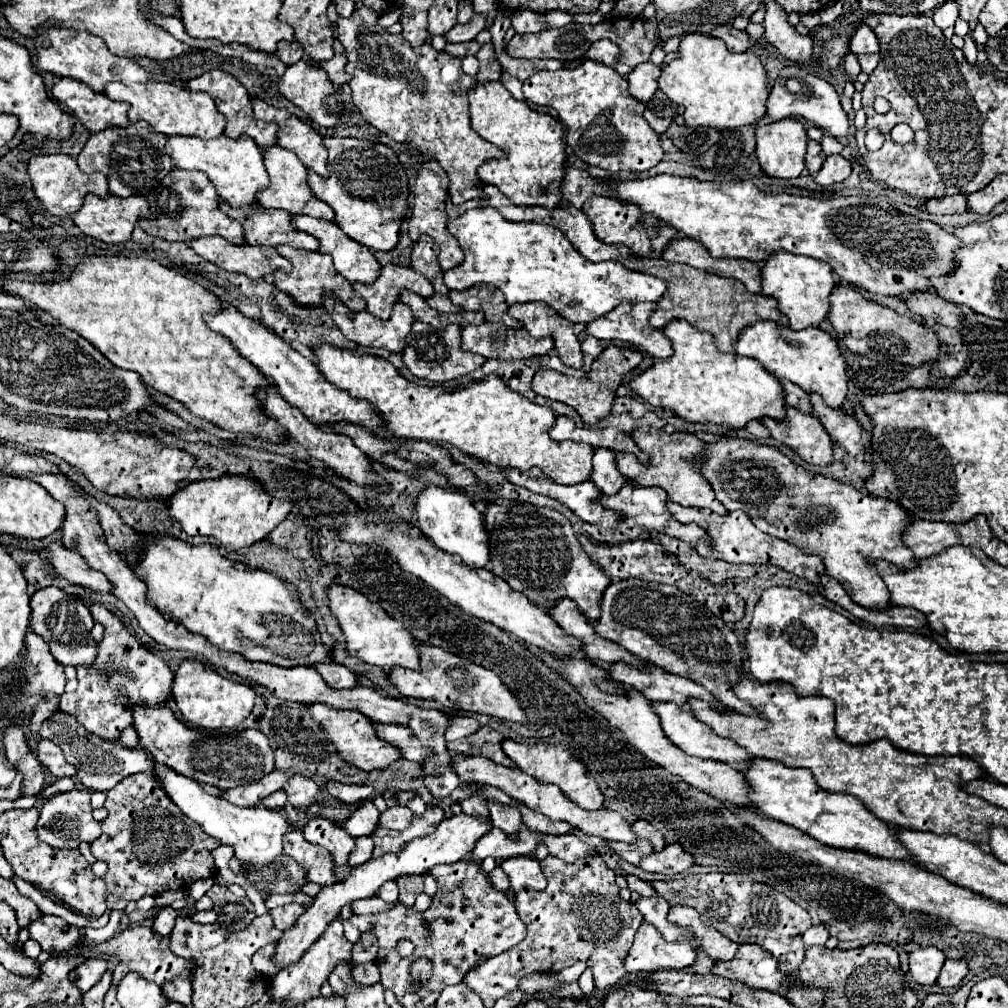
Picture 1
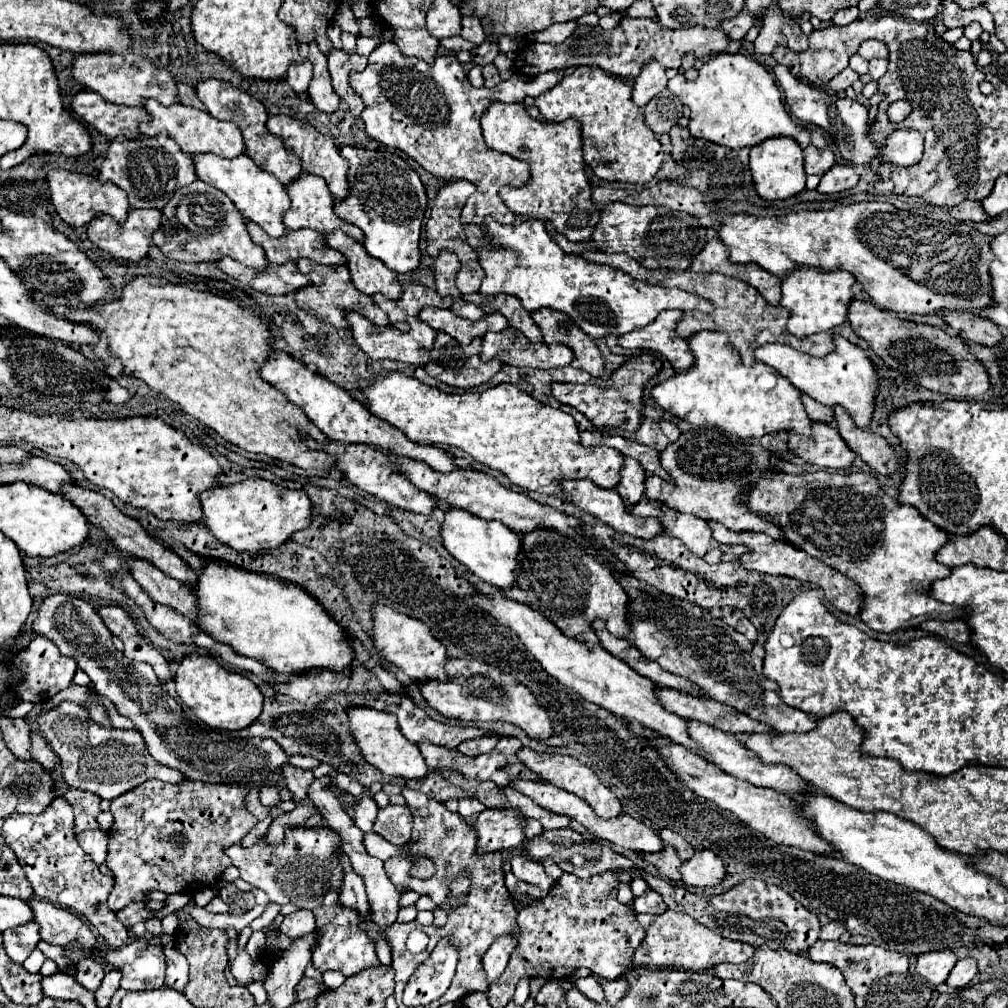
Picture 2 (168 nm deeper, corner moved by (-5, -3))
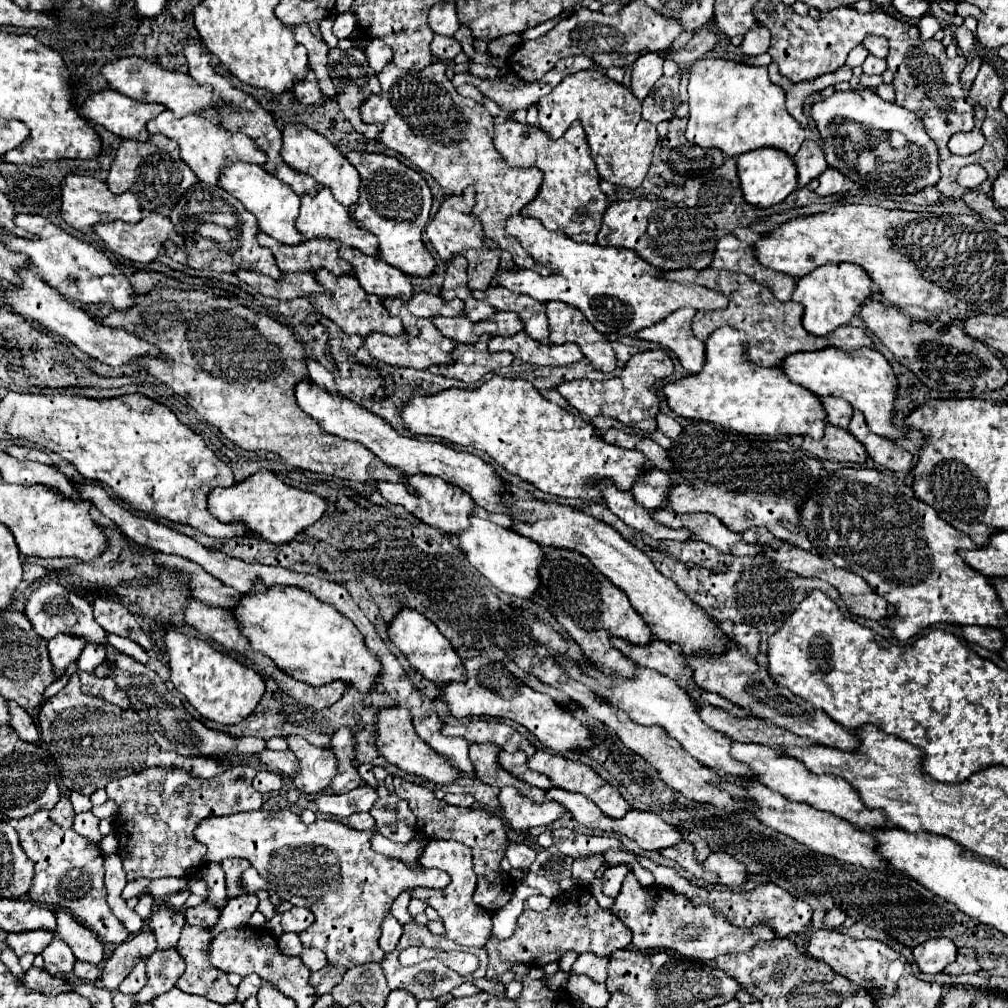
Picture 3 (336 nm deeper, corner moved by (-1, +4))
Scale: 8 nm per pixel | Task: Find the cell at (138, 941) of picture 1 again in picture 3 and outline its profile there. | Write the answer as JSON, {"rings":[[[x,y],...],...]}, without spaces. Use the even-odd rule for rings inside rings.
{"rings":[[[139,959],[131,973],[121,981],[119,991],[123,993],[139,993],[147,985],[147,959]]]}

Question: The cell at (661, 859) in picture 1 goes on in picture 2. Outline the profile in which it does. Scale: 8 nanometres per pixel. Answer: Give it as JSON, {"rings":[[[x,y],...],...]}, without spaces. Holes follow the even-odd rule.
{"rings":[[[697,850],[695,856],[679,868],[679,872],[687,886],[693,886],[699,890],[713,888],[727,878],[723,860],[715,856],[711,850]]]}

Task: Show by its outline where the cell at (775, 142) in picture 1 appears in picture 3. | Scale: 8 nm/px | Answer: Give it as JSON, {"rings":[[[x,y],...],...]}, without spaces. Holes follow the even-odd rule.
{"rings":[[[755,149],[751,153],[743,153],[743,157],[737,157],[737,169],[745,201],[755,207],[771,207],[781,203],[791,191],[797,189],[795,163],[781,149]]]}

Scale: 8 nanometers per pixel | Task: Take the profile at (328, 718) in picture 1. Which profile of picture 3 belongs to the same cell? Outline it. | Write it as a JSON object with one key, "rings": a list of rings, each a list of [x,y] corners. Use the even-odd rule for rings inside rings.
{"rings":[[[381,707],[375,713],[375,733],[377,733],[377,751],[393,765],[405,773],[419,775],[433,783],[453,783],[459,777],[459,771],[453,769],[443,757],[439,757],[425,741],[421,741],[411,725],[411,713],[403,707]]]}

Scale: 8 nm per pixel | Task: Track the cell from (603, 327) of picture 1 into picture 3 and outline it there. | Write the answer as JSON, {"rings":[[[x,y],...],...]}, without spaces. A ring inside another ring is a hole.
{"rings":[[[691,307],[677,309],[675,313],[671,313],[671,317],[665,317],[663,321],[659,321],[659,325],[651,325],[639,331],[637,337],[671,349],[687,373],[697,373],[703,367],[705,347],[691,333],[693,315],[695,315],[695,309]]]}

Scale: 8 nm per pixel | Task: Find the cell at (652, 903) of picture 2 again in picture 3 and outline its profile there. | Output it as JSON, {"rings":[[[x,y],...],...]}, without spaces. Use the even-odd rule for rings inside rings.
{"rings":[[[633,863],[633,867],[631,867],[631,871],[635,873],[635,877],[639,879],[639,883],[643,885],[643,887],[651,887],[651,885],[655,885],[655,879],[653,879],[653,875],[651,875],[651,871],[647,871],[647,869],[643,869],[639,863]]]}

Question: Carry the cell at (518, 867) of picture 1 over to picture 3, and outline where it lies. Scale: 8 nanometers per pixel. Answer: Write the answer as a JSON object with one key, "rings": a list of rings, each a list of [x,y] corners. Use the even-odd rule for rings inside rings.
{"rings":[[[509,843],[507,847],[507,859],[513,869],[523,869],[527,871],[529,865],[535,861],[535,851],[523,843]]]}

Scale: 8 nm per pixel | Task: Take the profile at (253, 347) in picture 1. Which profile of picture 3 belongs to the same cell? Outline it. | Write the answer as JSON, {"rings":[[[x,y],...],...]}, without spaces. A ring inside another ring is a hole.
{"rings":[[[303,379],[303,381],[297,383],[295,397],[297,397],[299,407],[307,415],[311,415],[327,433],[365,445],[381,461],[385,461],[391,467],[397,467],[399,471],[405,471],[405,473],[411,473],[411,475],[415,475],[415,473],[437,475],[443,481],[461,487],[465,493],[471,495],[471,499],[477,505],[481,505],[489,513],[507,513],[507,509],[503,507],[503,503],[499,499],[499,493],[503,491],[503,479],[481,457],[475,457],[473,453],[467,453],[467,451],[451,449],[451,447],[447,447],[445,443],[439,443],[439,441],[421,441],[421,439],[415,439],[415,437],[399,435],[379,415],[365,411],[361,405],[355,405],[355,401],[347,401],[341,395],[329,393],[327,389],[319,387],[311,379]]]}

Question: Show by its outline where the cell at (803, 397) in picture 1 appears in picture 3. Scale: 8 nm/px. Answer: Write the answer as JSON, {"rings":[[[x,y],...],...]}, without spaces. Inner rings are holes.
{"rings":[[[821,397],[821,405],[823,405],[823,409],[827,413],[827,421],[831,425],[847,429],[849,421],[851,421],[851,415],[853,415],[853,409],[847,401],[837,399],[837,397]]]}

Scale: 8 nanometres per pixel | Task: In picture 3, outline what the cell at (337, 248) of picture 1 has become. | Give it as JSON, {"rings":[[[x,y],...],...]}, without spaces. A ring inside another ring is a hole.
{"rings":[[[341,245],[339,257],[351,263],[355,279],[367,293],[373,293],[379,299],[399,297],[403,301],[407,301],[407,297],[413,295],[409,275],[387,265],[379,257],[363,255],[359,253],[359,249],[347,249],[347,245]]]}

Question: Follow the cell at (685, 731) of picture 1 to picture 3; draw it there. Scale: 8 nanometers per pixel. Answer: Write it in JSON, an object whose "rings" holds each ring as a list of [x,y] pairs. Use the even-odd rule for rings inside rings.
{"rings":[[[731,741],[731,757],[735,757],[741,763],[745,763],[755,773],[755,779],[759,783],[763,783],[769,789],[781,793],[789,801],[809,803],[811,807],[815,807],[819,811],[827,811],[827,813],[833,813],[837,817],[843,817],[845,821],[849,821],[851,825],[859,827],[859,829],[877,829],[877,827],[887,825],[883,813],[867,809],[861,803],[857,791],[851,785],[847,785],[847,781],[843,781],[843,777],[809,773],[807,767],[801,761],[797,761],[793,757],[787,757],[781,749],[763,747],[763,745],[743,745],[739,741],[737,743]]]}

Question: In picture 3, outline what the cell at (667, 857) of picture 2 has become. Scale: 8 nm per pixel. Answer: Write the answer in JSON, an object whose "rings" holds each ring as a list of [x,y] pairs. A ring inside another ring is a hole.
{"rings":[[[681,841],[681,843],[679,843],[679,845],[675,845],[675,847],[663,849],[663,851],[661,851],[661,855],[663,855],[663,857],[667,857],[667,859],[671,859],[671,861],[675,861],[681,869],[685,869],[689,875],[697,877],[699,881],[705,881],[705,883],[713,885],[713,875],[711,875],[711,873],[707,873],[707,871],[703,871],[701,863],[697,863],[697,861],[695,861],[695,857],[693,857],[693,845],[691,845],[691,843]]]}

